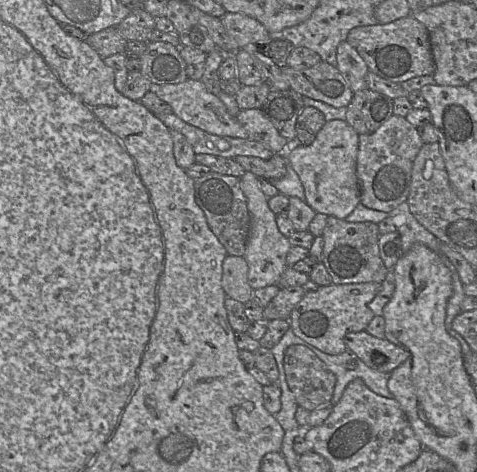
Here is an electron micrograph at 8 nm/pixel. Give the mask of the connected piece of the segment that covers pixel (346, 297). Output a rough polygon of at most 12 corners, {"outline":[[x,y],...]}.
{"outline":[[381,283],[330,284],[292,310],[294,334],[329,355],[364,331]]}

